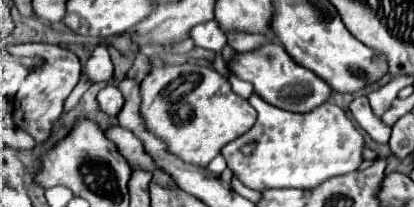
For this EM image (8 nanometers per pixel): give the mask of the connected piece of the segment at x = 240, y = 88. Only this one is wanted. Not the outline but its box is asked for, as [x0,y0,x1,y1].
[230,74,254,98]

